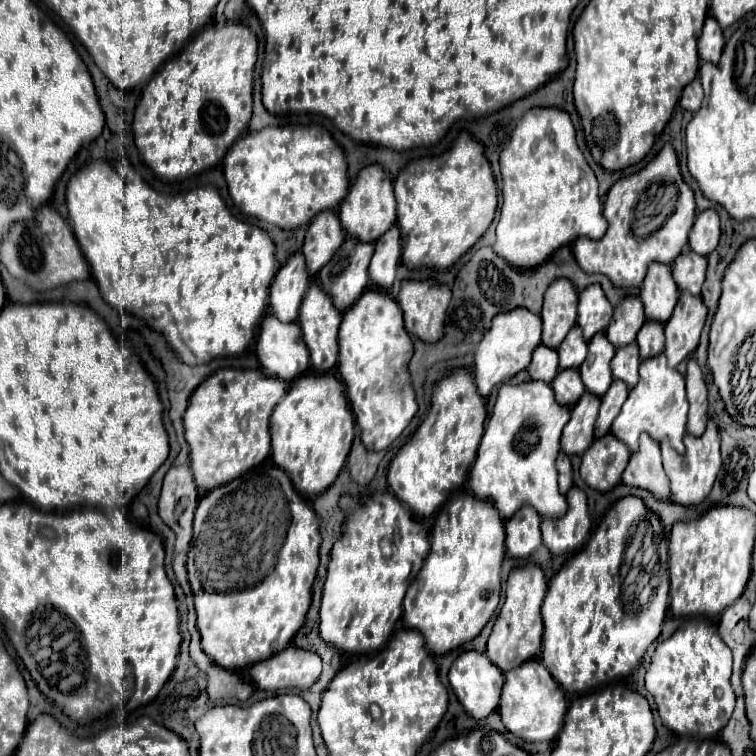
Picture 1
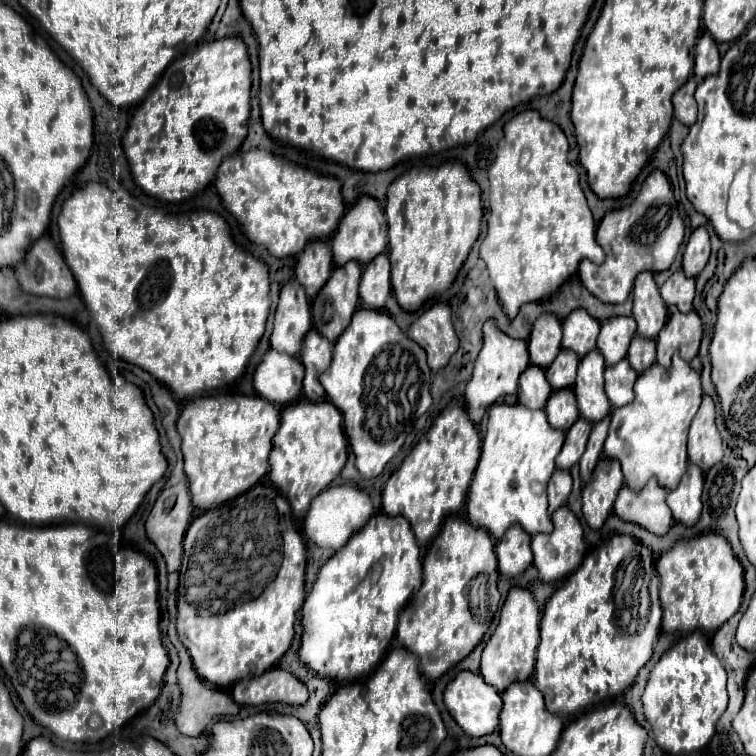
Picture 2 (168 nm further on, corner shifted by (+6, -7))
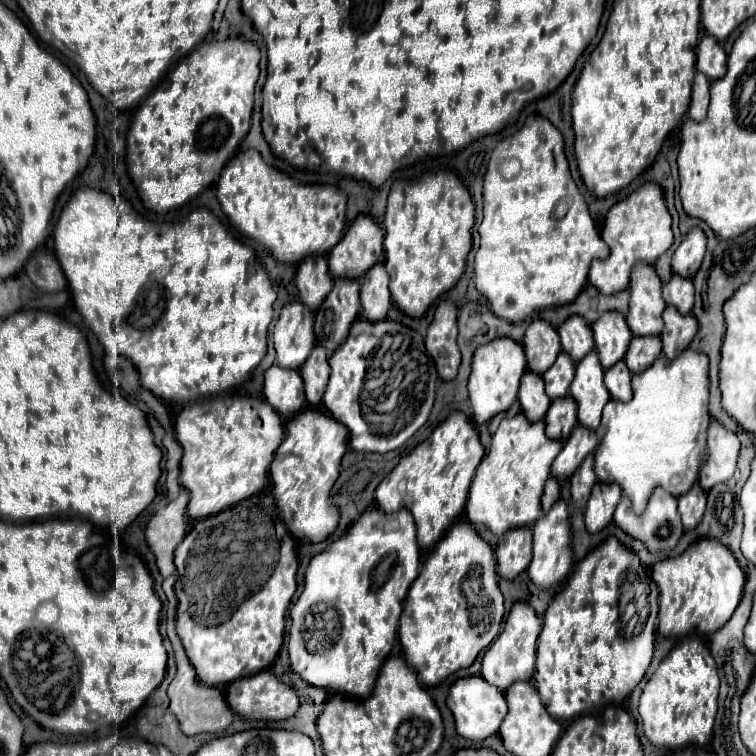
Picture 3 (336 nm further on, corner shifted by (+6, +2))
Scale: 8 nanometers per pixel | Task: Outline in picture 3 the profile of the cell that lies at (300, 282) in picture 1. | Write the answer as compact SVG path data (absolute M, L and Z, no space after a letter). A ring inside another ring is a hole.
M300 301L286 305L274 325L272 339L278 367L300 369L314 347L312 313Z

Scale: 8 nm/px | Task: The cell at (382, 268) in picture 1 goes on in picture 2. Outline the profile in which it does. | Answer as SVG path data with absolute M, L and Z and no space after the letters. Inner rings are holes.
M382 252L372 260L372 264L366 264L362 270L360 280L360 300L362 306L382 310L386 298L390 296L390 260L388 254Z

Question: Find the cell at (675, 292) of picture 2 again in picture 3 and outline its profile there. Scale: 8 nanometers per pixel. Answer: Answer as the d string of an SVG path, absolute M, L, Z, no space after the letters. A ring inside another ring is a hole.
M672 275L672 279L662 287L664 301L668 305L674 305L680 313L688 315L692 311L694 303L694 287L690 279L684 279L680 275Z

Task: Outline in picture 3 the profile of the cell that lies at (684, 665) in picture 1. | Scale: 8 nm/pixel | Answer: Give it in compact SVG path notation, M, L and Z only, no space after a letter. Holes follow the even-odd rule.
M684 637L658 665L640 695L640 717L644 735L656 747L678 749L684 745L706 745L718 711L718 671L708 647L698 637Z

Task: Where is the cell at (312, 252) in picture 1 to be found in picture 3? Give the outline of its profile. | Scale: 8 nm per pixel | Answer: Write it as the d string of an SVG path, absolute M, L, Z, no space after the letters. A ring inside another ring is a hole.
M314 255L304 259L298 265L296 287L300 291L300 301L310 307L310 311L316 311L316 307L320 307L332 289L332 275L328 271L326 257Z

